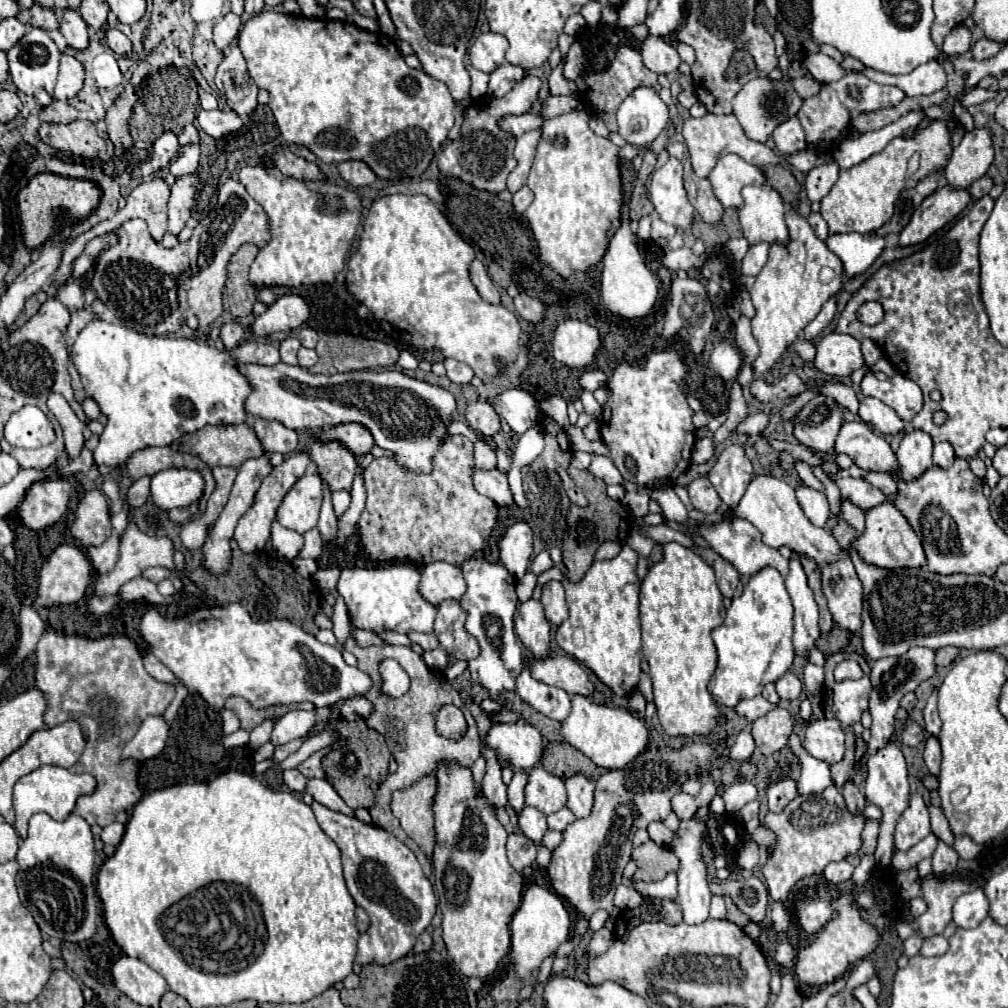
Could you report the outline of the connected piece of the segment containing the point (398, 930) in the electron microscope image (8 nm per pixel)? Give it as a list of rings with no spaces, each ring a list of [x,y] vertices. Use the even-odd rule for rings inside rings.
[[[313,801],[311,809],[319,827],[337,843],[343,859],[343,875],[355,905],[363,907],[371,919],[367,933],[357,943],[357,963],[393,963],[405,957],[419,933],[423,933],[435,915],[437,899],[429,879],[423,875],[415,853],[377,825],[363,825],[355,817],[331,811]],[[383,865],[387,871],[383,871]]]

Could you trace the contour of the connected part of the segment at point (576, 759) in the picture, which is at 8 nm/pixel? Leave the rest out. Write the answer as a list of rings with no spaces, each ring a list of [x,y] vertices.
[[[549,743],[541,765],[555,777],[567,779],[573,775],[599,775],[597,767],[569,743]]]

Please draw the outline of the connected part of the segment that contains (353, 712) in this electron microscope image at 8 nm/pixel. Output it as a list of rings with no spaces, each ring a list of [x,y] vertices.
[[[355,697],[349,699],[341,705],[341,717],[347,721],[357,721],[357,719],[367,719],[373,711],[373,703],[365,697]]]

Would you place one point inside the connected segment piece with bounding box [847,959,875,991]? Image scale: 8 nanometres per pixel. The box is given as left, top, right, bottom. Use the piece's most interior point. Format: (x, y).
(863, 972)

